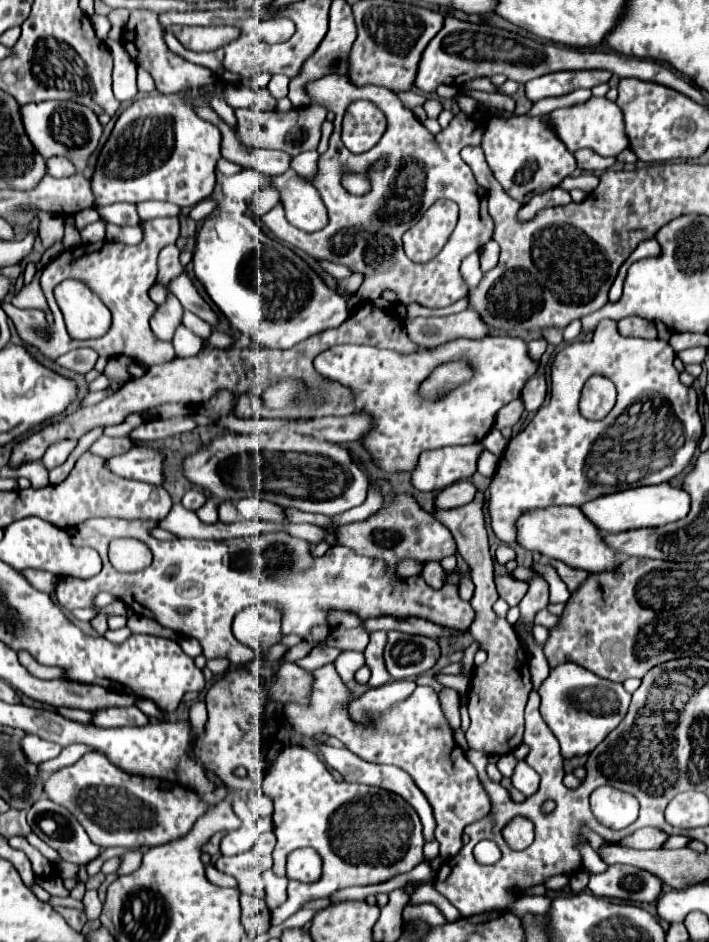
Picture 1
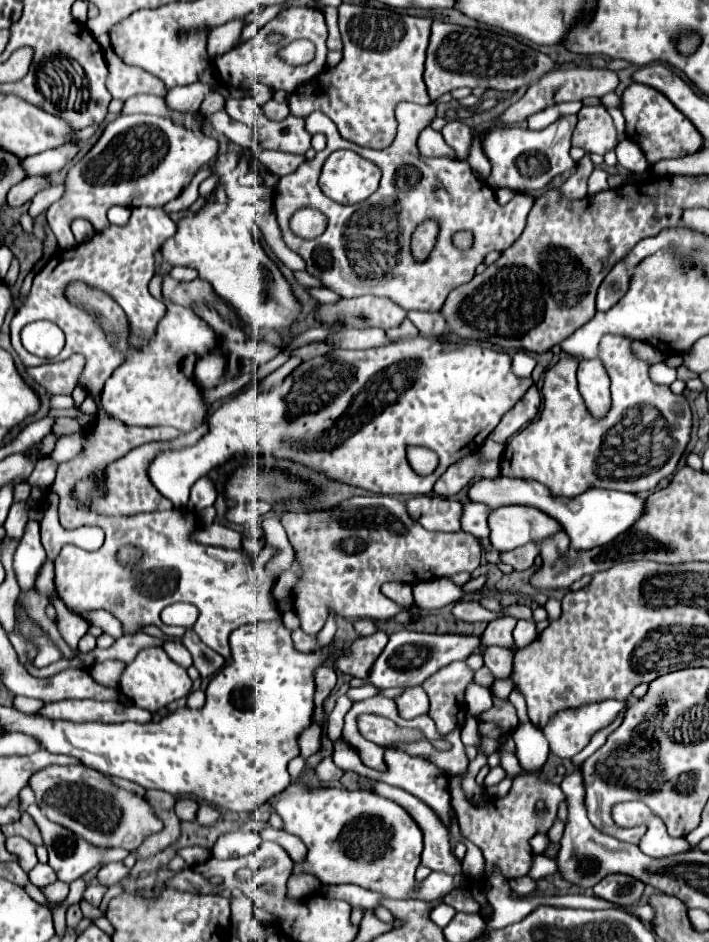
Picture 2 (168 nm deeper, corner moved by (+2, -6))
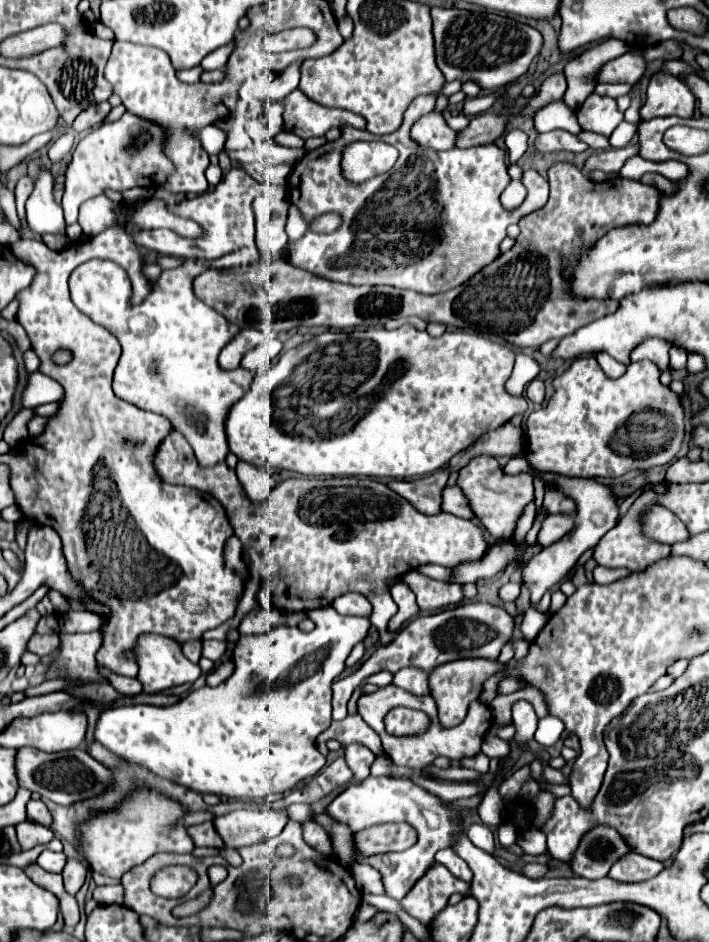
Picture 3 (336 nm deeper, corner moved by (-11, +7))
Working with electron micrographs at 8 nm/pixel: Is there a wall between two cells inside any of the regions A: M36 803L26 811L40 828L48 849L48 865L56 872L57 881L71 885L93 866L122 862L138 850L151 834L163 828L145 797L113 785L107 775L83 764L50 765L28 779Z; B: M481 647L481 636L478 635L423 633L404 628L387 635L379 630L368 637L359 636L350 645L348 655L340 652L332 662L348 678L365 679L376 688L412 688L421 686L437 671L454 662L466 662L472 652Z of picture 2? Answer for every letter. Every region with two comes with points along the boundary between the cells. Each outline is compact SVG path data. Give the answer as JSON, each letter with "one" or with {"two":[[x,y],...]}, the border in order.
{"A":{"two":[[36,803],[48,818],[68,828],[92,845],[98,847],[123,847],[130,852]]},"B":{"two":[[389,635],[387,643],[369,668],[367,679]]}}

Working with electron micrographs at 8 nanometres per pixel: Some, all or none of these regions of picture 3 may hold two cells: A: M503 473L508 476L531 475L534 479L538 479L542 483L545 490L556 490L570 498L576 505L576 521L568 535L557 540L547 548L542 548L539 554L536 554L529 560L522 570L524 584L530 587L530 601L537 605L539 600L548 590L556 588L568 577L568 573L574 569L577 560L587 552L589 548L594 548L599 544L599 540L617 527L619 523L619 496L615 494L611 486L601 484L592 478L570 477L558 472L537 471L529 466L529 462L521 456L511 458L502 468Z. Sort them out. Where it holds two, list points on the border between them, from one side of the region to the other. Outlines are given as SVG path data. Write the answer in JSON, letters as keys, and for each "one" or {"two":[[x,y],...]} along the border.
{"A":"one"}

